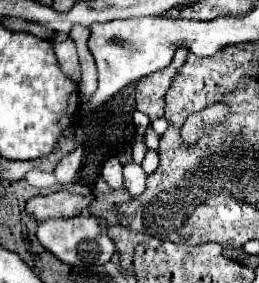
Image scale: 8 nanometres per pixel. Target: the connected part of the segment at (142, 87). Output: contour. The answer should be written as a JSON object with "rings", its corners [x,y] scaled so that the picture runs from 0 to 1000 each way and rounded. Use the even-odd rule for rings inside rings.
{"rings":[[[695,170],[672,191],[672,212],[656,219],[656,233],[641,233],[633,247],[610,247],[564,276],[548,276],[525,304],[525,367],[533,389],[556,396],[579,424],[618,417],[625,389],[633,389],[633,332],[649,325],[649,304],[664,290],[664,276],[680,269],[680,254],[695,247],[695,233],[710,226],[726,177]]]}

